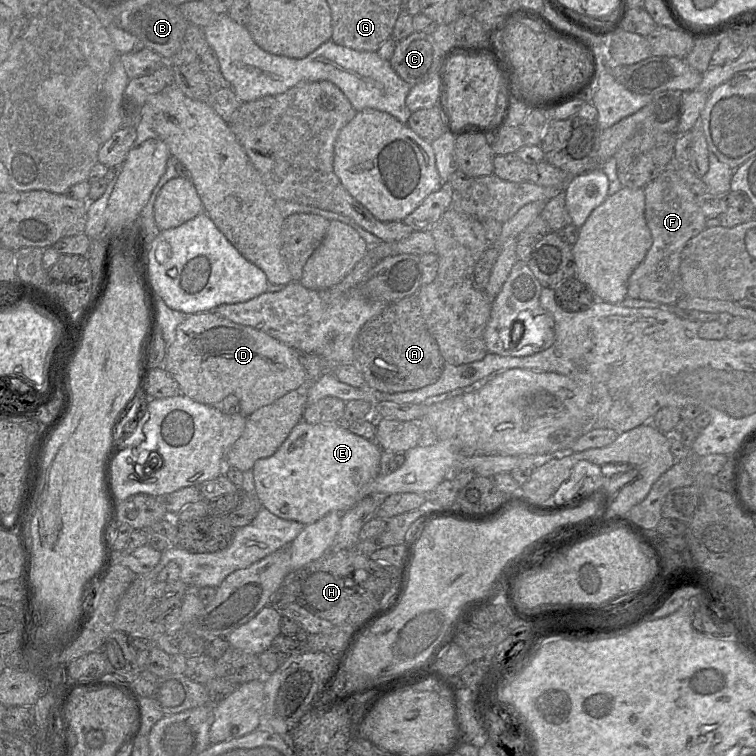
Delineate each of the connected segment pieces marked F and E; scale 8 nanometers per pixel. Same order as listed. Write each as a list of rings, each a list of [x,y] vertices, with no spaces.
[[[668,168],[643,189],[645,219],[651,231],[653,243],[645,259],[628,280],[627,296],[672,306],[683,297],[680,274],[682,251],[690,239],[706,228],[707,218],[697,203],[697,196],[675,168]]]
[[[299,421],[277,451],[258,459],[252,468],[255,495],[272,514],[304,525],[332,511],[346,511],[361,500],[361,489],[379,475],[380,449],[374,440],[350,432],[345,422],[309,424]]]

